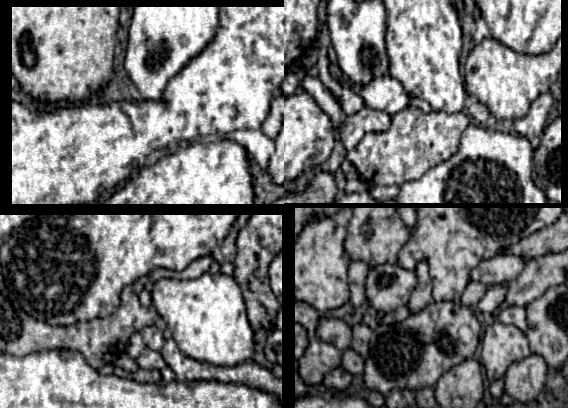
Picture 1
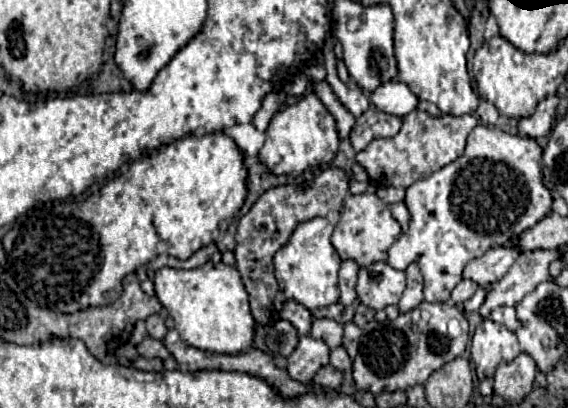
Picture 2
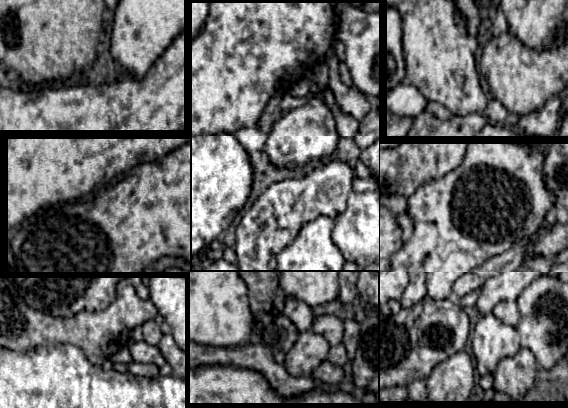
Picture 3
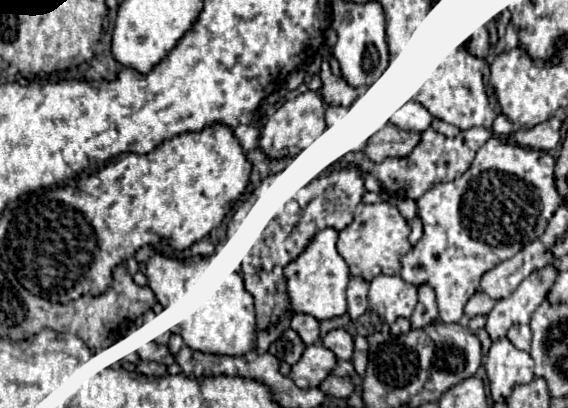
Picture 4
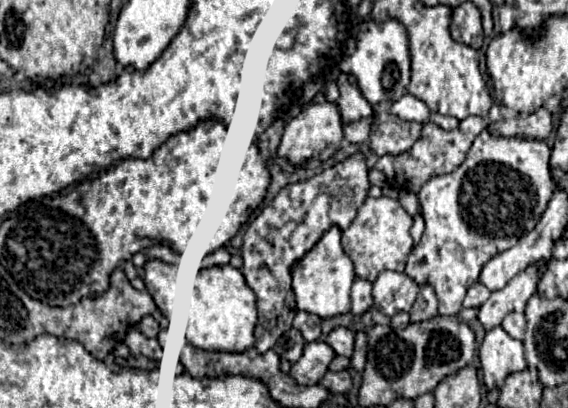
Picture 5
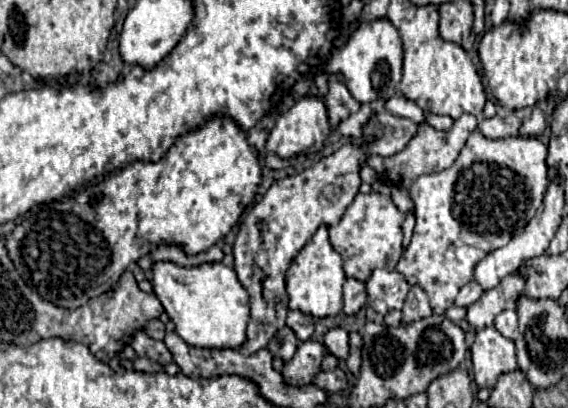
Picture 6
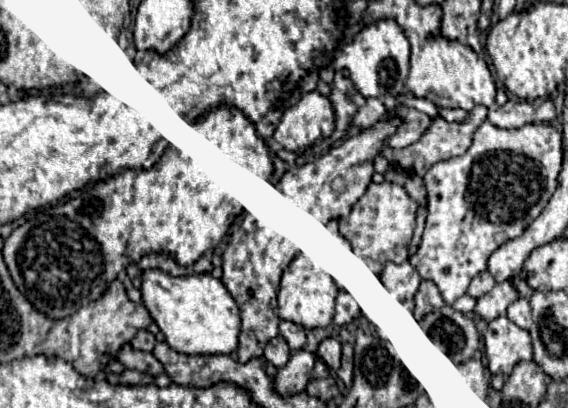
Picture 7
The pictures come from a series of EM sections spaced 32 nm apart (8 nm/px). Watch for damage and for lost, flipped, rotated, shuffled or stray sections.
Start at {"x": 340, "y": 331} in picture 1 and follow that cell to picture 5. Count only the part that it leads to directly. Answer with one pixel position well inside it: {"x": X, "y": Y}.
{"x": 342, "y": 339}

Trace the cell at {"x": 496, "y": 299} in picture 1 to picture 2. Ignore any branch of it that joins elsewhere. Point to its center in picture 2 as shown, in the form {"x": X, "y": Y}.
{"x": 473, "y": 304}

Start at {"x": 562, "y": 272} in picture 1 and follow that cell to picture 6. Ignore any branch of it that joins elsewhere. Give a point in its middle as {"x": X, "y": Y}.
{"x": 481, "y": 314}

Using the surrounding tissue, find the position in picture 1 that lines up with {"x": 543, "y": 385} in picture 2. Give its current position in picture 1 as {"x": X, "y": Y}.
{"x": 553, "y": 388}

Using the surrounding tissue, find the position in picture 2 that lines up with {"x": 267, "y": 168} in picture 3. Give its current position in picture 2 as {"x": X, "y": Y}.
{"x": 265, "y": 171}

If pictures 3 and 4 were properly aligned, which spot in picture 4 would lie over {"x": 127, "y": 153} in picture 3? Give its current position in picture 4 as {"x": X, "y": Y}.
{"x": 111, "y": 142}

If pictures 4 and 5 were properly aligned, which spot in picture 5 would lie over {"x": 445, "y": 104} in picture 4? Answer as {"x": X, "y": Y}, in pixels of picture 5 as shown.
{"x": 442, "y": 93}

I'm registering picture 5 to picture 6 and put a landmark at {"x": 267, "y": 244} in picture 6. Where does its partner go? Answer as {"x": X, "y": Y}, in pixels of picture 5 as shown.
{"x": 277, "y": 247}

